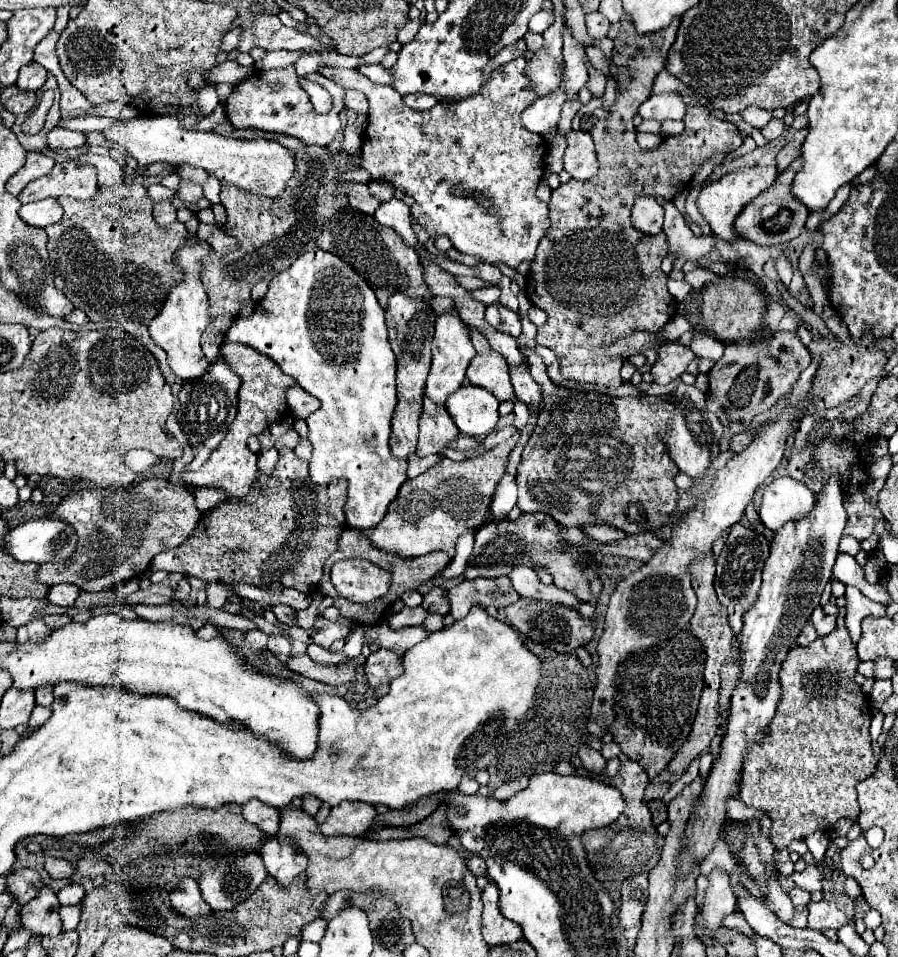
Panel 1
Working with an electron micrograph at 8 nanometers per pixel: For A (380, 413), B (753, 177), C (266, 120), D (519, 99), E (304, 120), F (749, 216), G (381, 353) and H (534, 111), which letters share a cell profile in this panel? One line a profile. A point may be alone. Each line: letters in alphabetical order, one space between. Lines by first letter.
A G
B
C E
D
F
H

